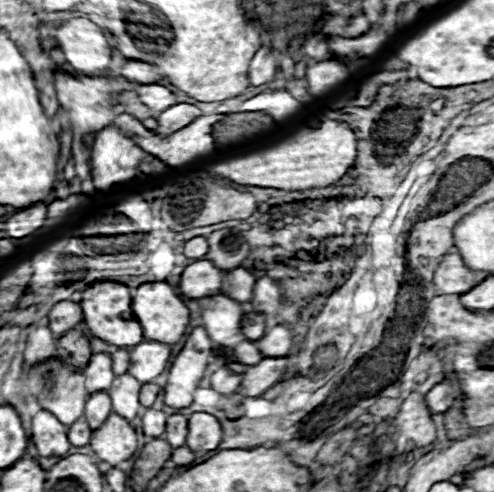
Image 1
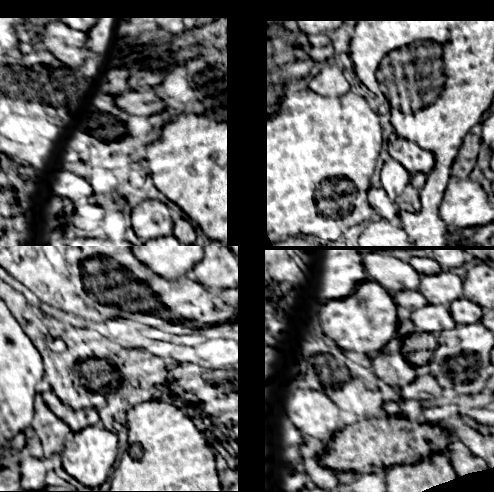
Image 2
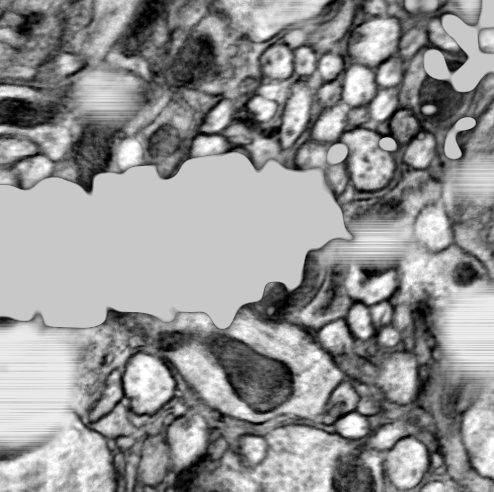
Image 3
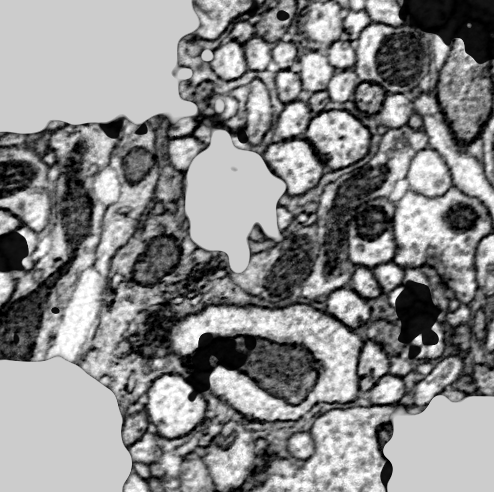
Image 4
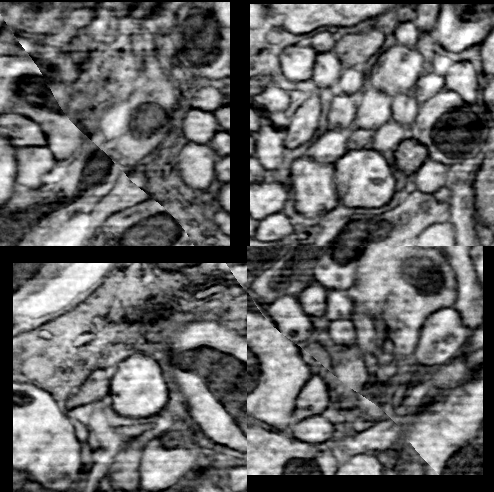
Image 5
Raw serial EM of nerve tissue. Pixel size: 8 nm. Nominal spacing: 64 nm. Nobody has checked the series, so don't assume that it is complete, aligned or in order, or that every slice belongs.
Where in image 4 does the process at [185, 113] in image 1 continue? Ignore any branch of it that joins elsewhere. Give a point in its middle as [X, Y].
[373, 364]

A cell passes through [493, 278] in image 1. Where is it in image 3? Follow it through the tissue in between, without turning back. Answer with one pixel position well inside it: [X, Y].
[4, 149]

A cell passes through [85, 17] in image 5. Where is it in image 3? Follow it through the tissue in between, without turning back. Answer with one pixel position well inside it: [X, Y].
[66, 63]

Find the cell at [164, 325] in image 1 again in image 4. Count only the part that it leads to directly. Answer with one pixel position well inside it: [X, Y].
[296, 163]

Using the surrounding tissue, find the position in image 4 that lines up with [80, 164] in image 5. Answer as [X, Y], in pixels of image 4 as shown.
[61, 228]

